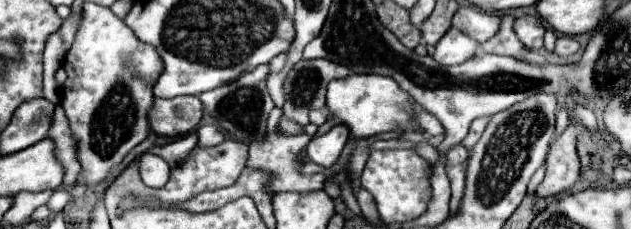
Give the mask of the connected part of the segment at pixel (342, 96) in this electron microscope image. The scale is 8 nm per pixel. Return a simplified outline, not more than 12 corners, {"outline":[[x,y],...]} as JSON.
{"outline":[[392,78],[328,84],[326,106],[354,138],[406,132],[412,96]]}

